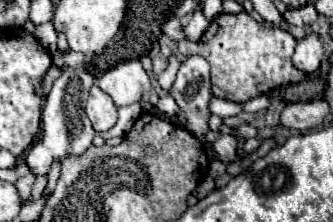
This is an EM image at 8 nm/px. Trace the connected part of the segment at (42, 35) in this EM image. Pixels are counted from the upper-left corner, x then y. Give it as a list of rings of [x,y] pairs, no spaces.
[[[47,21],[43,25],[37,25],[33,35],[51,51],[51,55],[57,53],[57,31],[55,31],[55,27],[53,27],[51,21]]]

